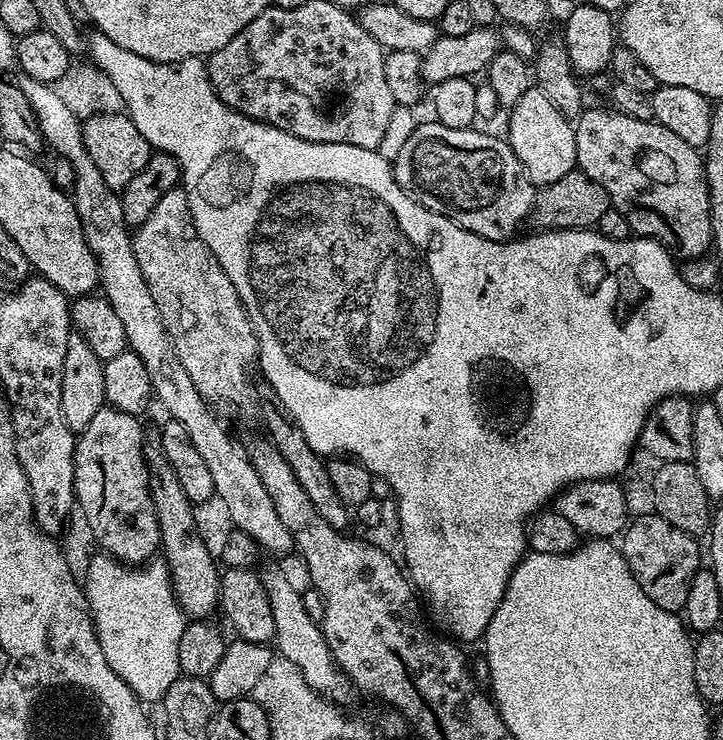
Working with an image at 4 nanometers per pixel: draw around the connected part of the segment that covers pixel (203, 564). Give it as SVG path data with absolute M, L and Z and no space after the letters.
M145 431L144 461L148 467L150 498L154 502L154 510L160 527L162 559L168 566L176 600L185 617L196 622L207 621L211 617L208 615L212 611L214 613L217 611L220 602L221 573L218 571L217 561L196 532L194 506L190 498L186 498L186 490L182 490L182 486L179 485L178 476L174 474L174 466L166 462L159 431Z

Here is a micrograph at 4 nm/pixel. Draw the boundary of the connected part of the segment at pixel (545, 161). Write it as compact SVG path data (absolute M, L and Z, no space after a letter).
M533 86L518 98L516 105L510 109L508 115L508 136L506 142L512 148L512 153L518 158L518 162L524 168L533 185L543 186L550 182L558 182L558 178L570 174L576 168L576 130L573 121L567 120L562 114L558 114L558 109L554 107L554 102L542 94L542 90Z

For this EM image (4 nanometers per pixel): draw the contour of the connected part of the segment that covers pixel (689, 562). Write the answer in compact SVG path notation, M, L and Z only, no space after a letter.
M649 514L649 516L640 516L637 520L635 517L624 529L622 533L623 540L622 551L624 557L638 582L638 586L642 586L646 598L650 598L650 602L654 602L654 606L658 606L662 610L679 613L686 602L686 594L690 590L690 582L694 578L694 574L701 571L702 568L702 564L700 564L702 548L701 545L700 548L696 545L699 544L697 537L687 536L682 530L678 530L678 526L670 526L670 522L666 522L666 518Z

